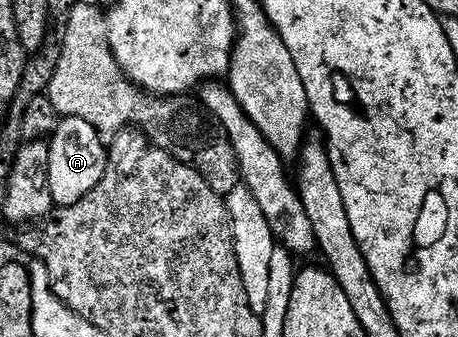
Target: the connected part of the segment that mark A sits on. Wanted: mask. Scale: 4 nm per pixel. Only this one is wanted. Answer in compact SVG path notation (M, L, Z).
M62 118L48 138L50 159L48 160L47 188L51 190L51 200L61 208L76 204L92 190L106 171L107 143L98 129L86 120Z

